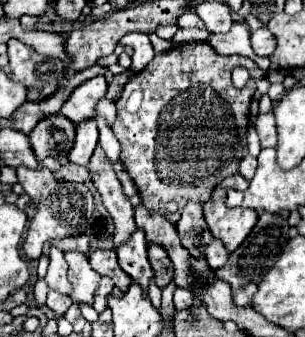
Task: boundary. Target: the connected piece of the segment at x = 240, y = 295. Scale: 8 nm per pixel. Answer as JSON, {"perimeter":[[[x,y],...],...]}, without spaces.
{"perimeter":[[[251,283],[241,290],[233,292],[233,300],[237,306],[252,307],[253,296],[256,294],[258,287],[255,283]]]}

